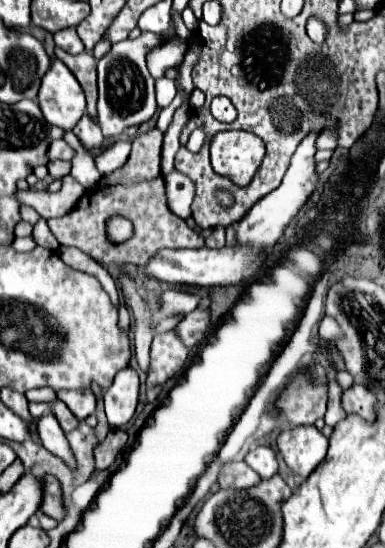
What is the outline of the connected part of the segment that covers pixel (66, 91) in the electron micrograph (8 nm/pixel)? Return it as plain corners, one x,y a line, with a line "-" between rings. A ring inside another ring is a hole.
54,59
52,67
44,75
38,103
46,121
50,125
62,127
64,131
72,131
86,113
84,91
60,59

